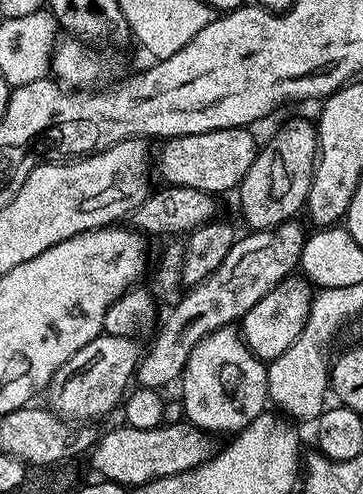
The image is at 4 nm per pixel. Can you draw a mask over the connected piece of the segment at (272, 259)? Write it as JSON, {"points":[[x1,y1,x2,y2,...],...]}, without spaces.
{"points":[[292,219,280,226,242,234,233,243,219,269,199,286,190,288,164,319,149,351,138,364,135,379,143,387,157,390,180,378,195,345,215,329,232,326,300,264,306,230]]}

